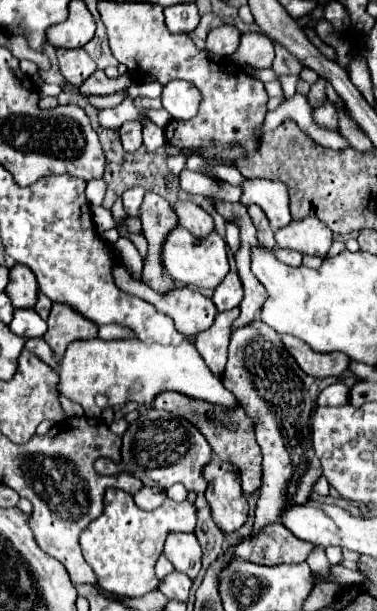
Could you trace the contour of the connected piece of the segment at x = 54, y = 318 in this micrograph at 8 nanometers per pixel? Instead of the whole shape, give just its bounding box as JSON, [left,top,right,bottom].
[44,302,98,354]

